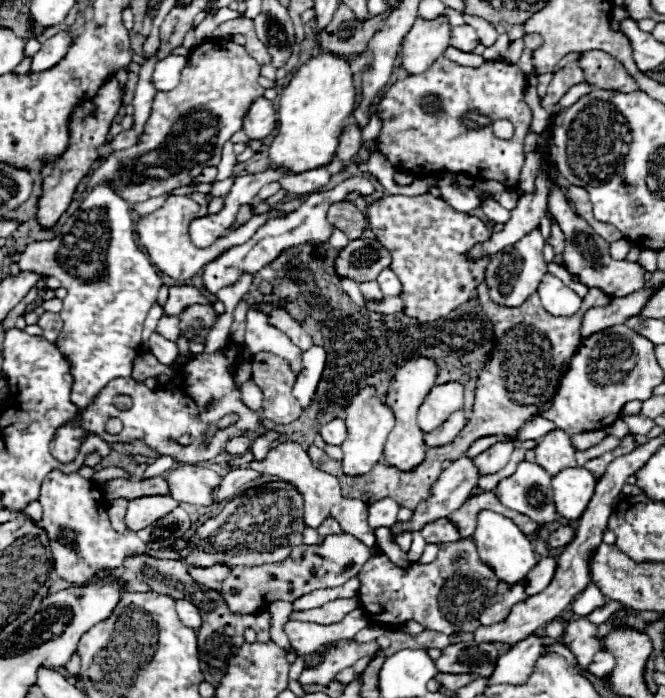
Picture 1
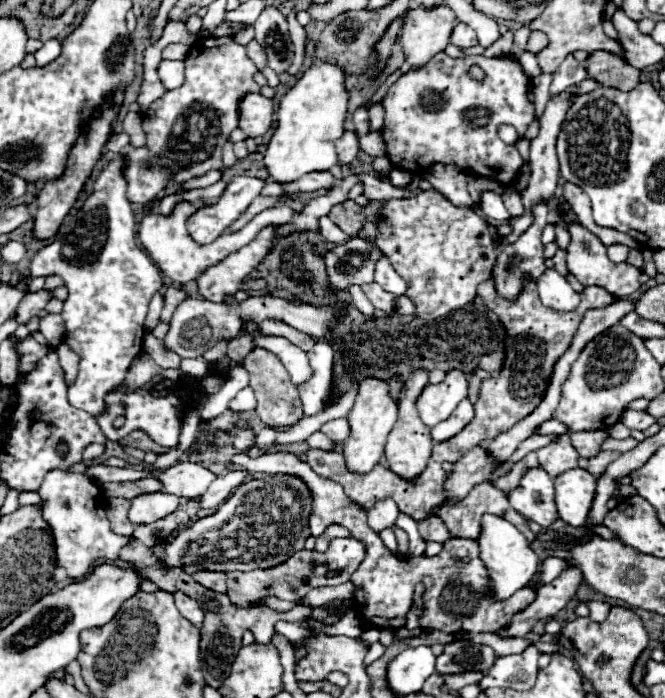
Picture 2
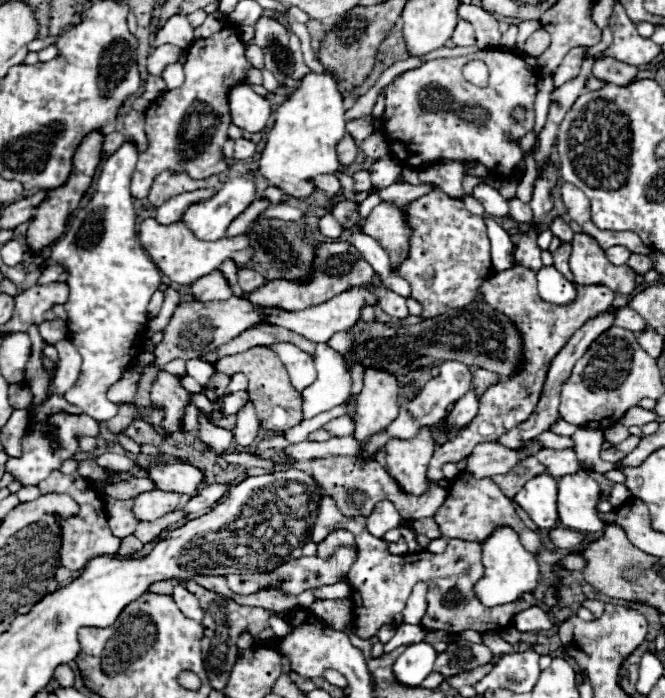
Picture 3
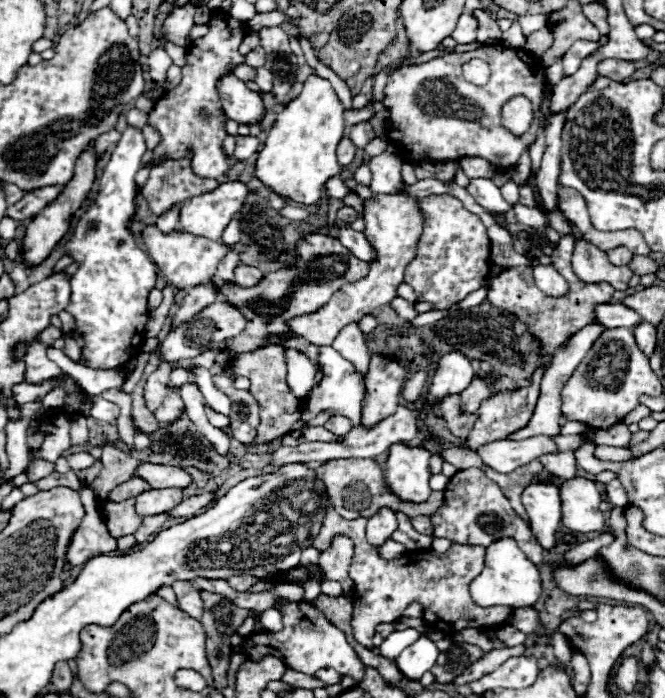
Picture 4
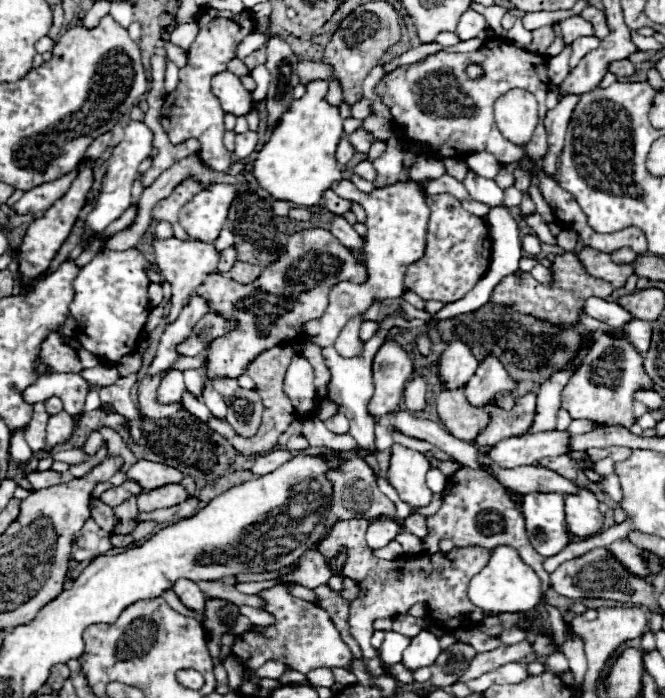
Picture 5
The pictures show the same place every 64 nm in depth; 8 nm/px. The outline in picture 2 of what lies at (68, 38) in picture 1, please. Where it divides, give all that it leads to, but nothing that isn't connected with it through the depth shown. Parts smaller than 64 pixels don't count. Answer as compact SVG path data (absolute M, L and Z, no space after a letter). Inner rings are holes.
M50 38L44 42L44 46L34 54L36 56L36 66L48 66L62 54L62 44L58 38Z

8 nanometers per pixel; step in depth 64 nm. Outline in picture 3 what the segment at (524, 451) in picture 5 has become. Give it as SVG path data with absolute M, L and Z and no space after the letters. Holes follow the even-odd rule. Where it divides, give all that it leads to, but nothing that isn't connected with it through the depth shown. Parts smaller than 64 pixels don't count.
M484 442L470 452L466 468L462 472L472 474L474 478L492 478L494 474L506 474L514 464L530 454L536 454L540 448L542 446L530 446L526 452L518 454L516 450L506 450L496 442Z

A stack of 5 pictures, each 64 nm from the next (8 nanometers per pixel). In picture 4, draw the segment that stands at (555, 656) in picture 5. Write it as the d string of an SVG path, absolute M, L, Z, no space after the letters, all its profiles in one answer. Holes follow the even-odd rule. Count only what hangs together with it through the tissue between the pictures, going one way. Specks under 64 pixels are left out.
M558 630L554 634L554 656L556 656L556 660L560 664L568 664L570 662L570 644Z

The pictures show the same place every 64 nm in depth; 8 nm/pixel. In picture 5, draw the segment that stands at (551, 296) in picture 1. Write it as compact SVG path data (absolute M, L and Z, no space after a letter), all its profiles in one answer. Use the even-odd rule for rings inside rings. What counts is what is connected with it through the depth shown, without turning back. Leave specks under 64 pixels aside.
M536 264L536 266L532 268L532 276L534 276L540 284L550 284L550 282L554 280L552 270L550 270L548 266L542 266L542 264Z

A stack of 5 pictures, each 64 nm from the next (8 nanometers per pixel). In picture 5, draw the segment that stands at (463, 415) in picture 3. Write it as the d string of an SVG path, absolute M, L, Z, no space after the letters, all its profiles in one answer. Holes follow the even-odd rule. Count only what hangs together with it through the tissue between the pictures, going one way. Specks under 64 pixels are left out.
M486 356L486 360L478 366L476 374L466 384L466 398L472 406L482 406L488 400L496 398L498 394L512 388L514 388L514 382L506 374L504 366L496 358Z

